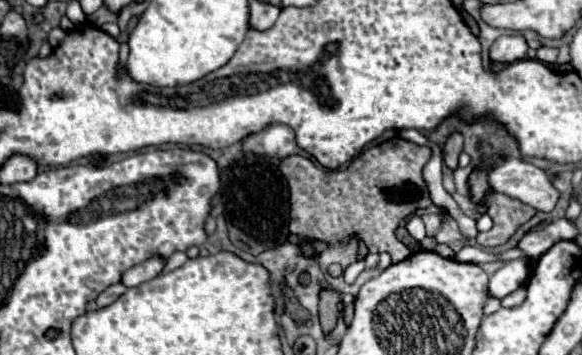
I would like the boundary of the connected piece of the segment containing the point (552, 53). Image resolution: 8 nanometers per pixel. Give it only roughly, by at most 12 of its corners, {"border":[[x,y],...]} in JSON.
{"border":[[540,47],[536,59],[544,65],[554,65],[558,49]]}

